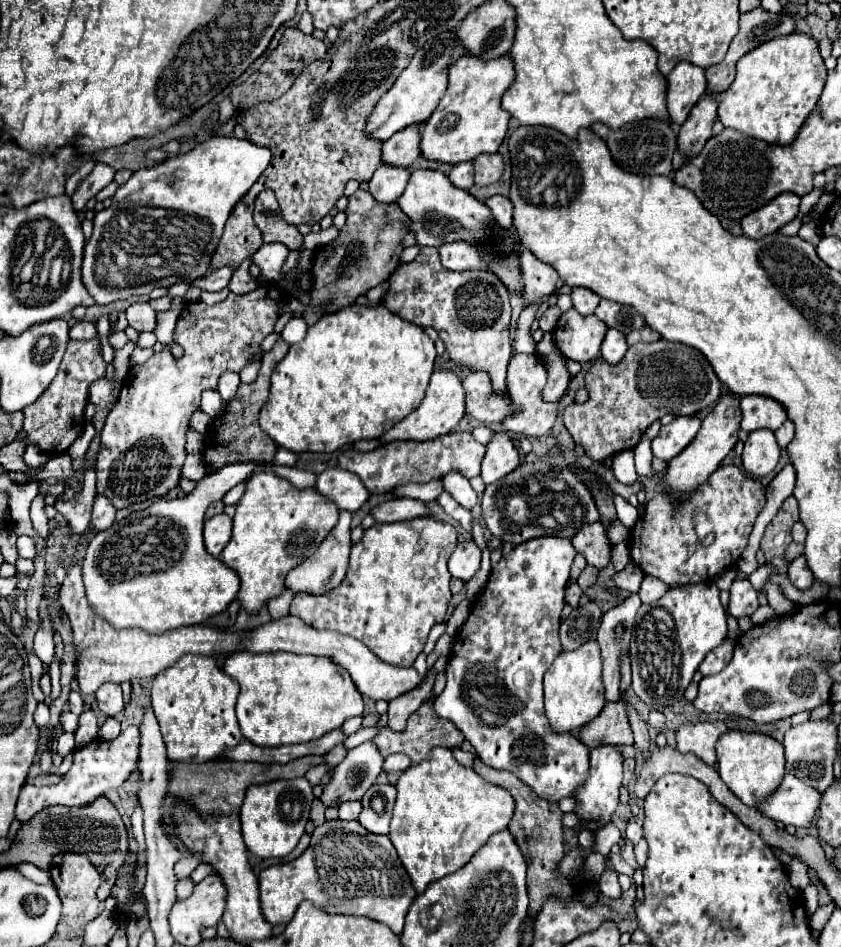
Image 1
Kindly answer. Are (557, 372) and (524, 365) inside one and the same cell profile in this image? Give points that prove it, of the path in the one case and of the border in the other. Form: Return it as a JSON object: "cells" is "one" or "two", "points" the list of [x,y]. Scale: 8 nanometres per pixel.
{"cells":"two","points":[[537,353],[548,371],[547,384],[542,390],[542,398],[549,403],[558,401]]}

